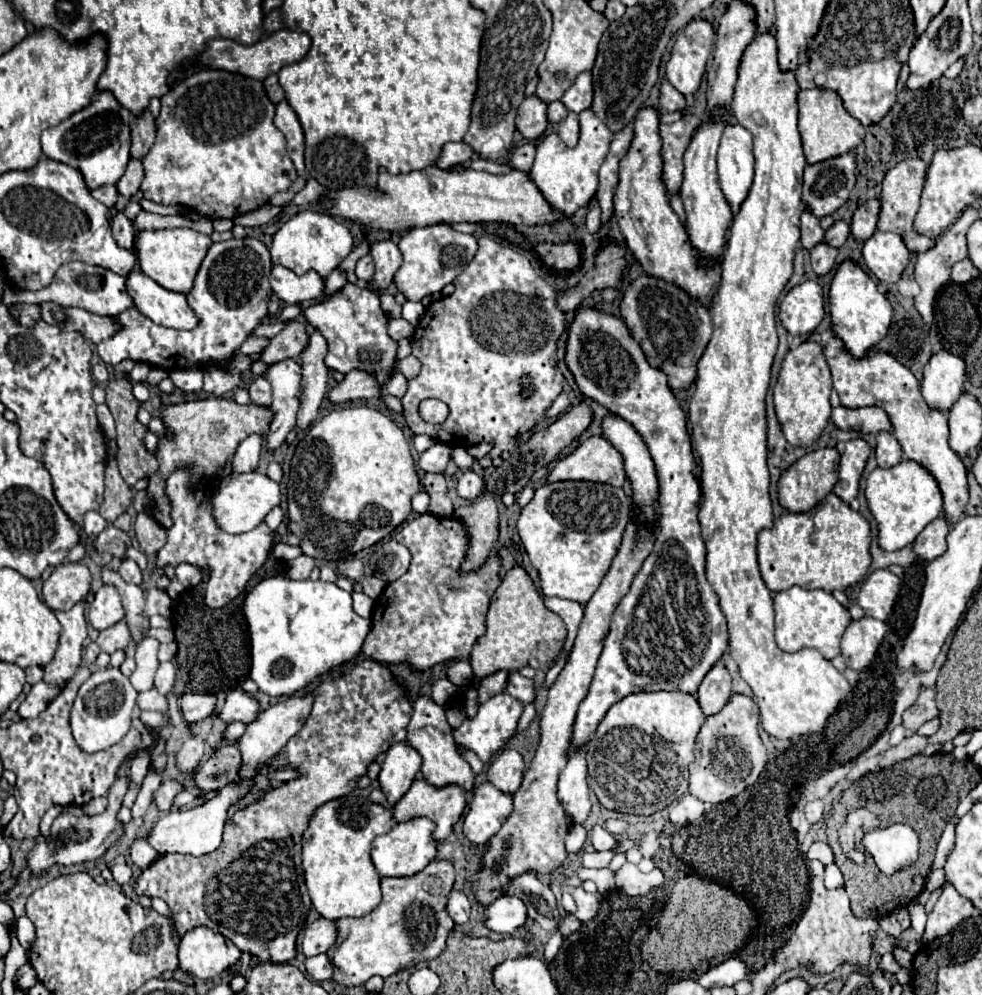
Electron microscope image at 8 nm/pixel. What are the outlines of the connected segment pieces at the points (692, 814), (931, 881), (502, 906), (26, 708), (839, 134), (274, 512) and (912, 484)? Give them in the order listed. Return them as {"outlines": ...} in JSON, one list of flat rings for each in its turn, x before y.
{"outlines":[[[686,794,668,808,668,820,672,824,684,826,684,824,692,824,694,820,702,818,704,812,706,812,706,806,702,802,698,802,698,798]],[[943,869,932,870,926,877,924,888,918,896,918,901,925,905,934,889,941,887,945,881]],[[504,896,486,908,486,926,498,934,512,934,528,920,528,910,522,898]],[[43,681,34,684,32,690,28,692,26,700,20,704,18,714,20,714,22,718,36,718,36,716,46,708,46,704,48,704,52,698,56,697,59,692,59,688,46,684]],[[810,88,798,92,798,130,802,134,802,146,808,164,822,162,826,158,834,158,838,154,846,154,846,150,856,148,862,142,864,126,848,114,848,110,842,104,842,98,838,92,828,88]],[[277,506,269,512,269,514,265,518,265,522,272,530,275,531,283,522,284,517,285,512,280,506]],[[902,460,890,468,876,468,866,480,866,498,872,516,878,522,878,542,882,550,900,550,936,520,942,508,942,492,934,476,914,460]]]}

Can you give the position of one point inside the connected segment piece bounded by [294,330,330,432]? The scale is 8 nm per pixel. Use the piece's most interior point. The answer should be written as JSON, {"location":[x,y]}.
{"location":[315,374]}

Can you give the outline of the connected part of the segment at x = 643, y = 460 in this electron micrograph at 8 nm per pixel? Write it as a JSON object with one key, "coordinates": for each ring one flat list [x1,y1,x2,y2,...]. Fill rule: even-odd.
{"coordinates":[[610,416,604,420,602,424,604,428,604,436,612,442,612,446,622,454,624,458,624,466,626,466,626,476,632,482,632,502,636,508,636,518,638,522,648,522,656,518,656,502,658,502,658,480,656,480,656,466,650,458,650,452,644,444,644,440,640,438,640,434,634,430,634,426,630,426,630,422,626,422,620,416]]}

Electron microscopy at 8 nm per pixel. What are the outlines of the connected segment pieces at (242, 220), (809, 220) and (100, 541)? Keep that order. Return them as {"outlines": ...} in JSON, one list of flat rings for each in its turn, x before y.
{"outlines":[[[266,204,266,206,262,206,262,208,258,208,258,210,252,210,252,212,248,212,248,214,238,216,234,222,240,224,240,226,244,226,244,228,256,228,256,226,262,226,262,224,270,222,272,218,276,218,278,212,280,212,278,206]],[[802,210,802,238,800,238,800,244,804,248,814,248,818,242,824,240,824,230,820,228,820,218,814,216,810,210]],[[104,530,102,534,96,536,94,548,100,552,106,552,114,558,124,558,126,546,130,544,130,536,122,530]]]}

